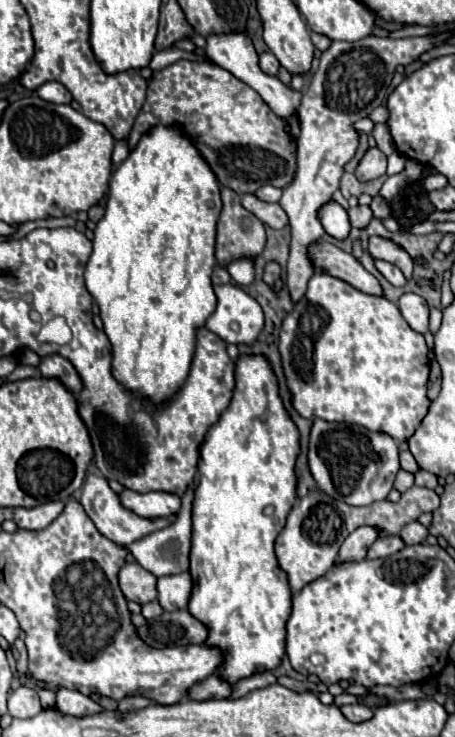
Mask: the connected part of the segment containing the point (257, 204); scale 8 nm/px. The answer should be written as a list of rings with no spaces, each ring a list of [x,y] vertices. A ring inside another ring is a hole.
[[[247,193],[241,197],[241,203],[247,211],[251,211],[259,221],[263,221],[265,225],[273,227],[273,229],[283,229],[287,225],[287,215],[281,209],[281,205],[273,205],[273,203],[263,203],[259,197],[255,197],[253,193]]]

